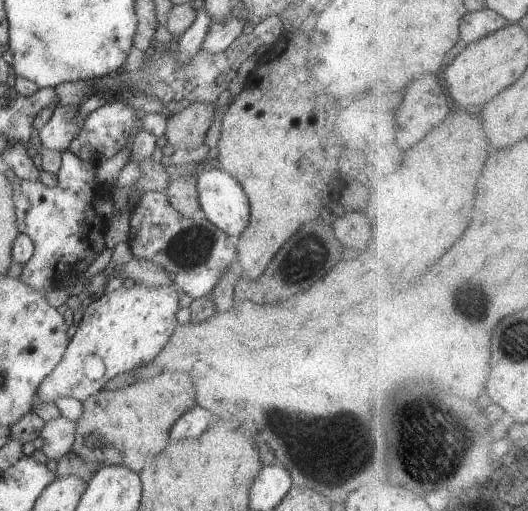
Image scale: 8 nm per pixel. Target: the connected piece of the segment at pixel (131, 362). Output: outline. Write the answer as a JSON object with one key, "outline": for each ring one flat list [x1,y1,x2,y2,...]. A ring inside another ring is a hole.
{"outline":[[134,285,130,289,122,287,112,293,97,294,76,321,78,329,74,338,67,345,58,366,40,384,36,400,52,402,61,397,69,397,82,403,86,398,102,391,109,380,152,362,158,356,158,352,166,346,174,328,178,326,176,314,180,310,178,308,180,295,181,293,172,285,159,288]]}

